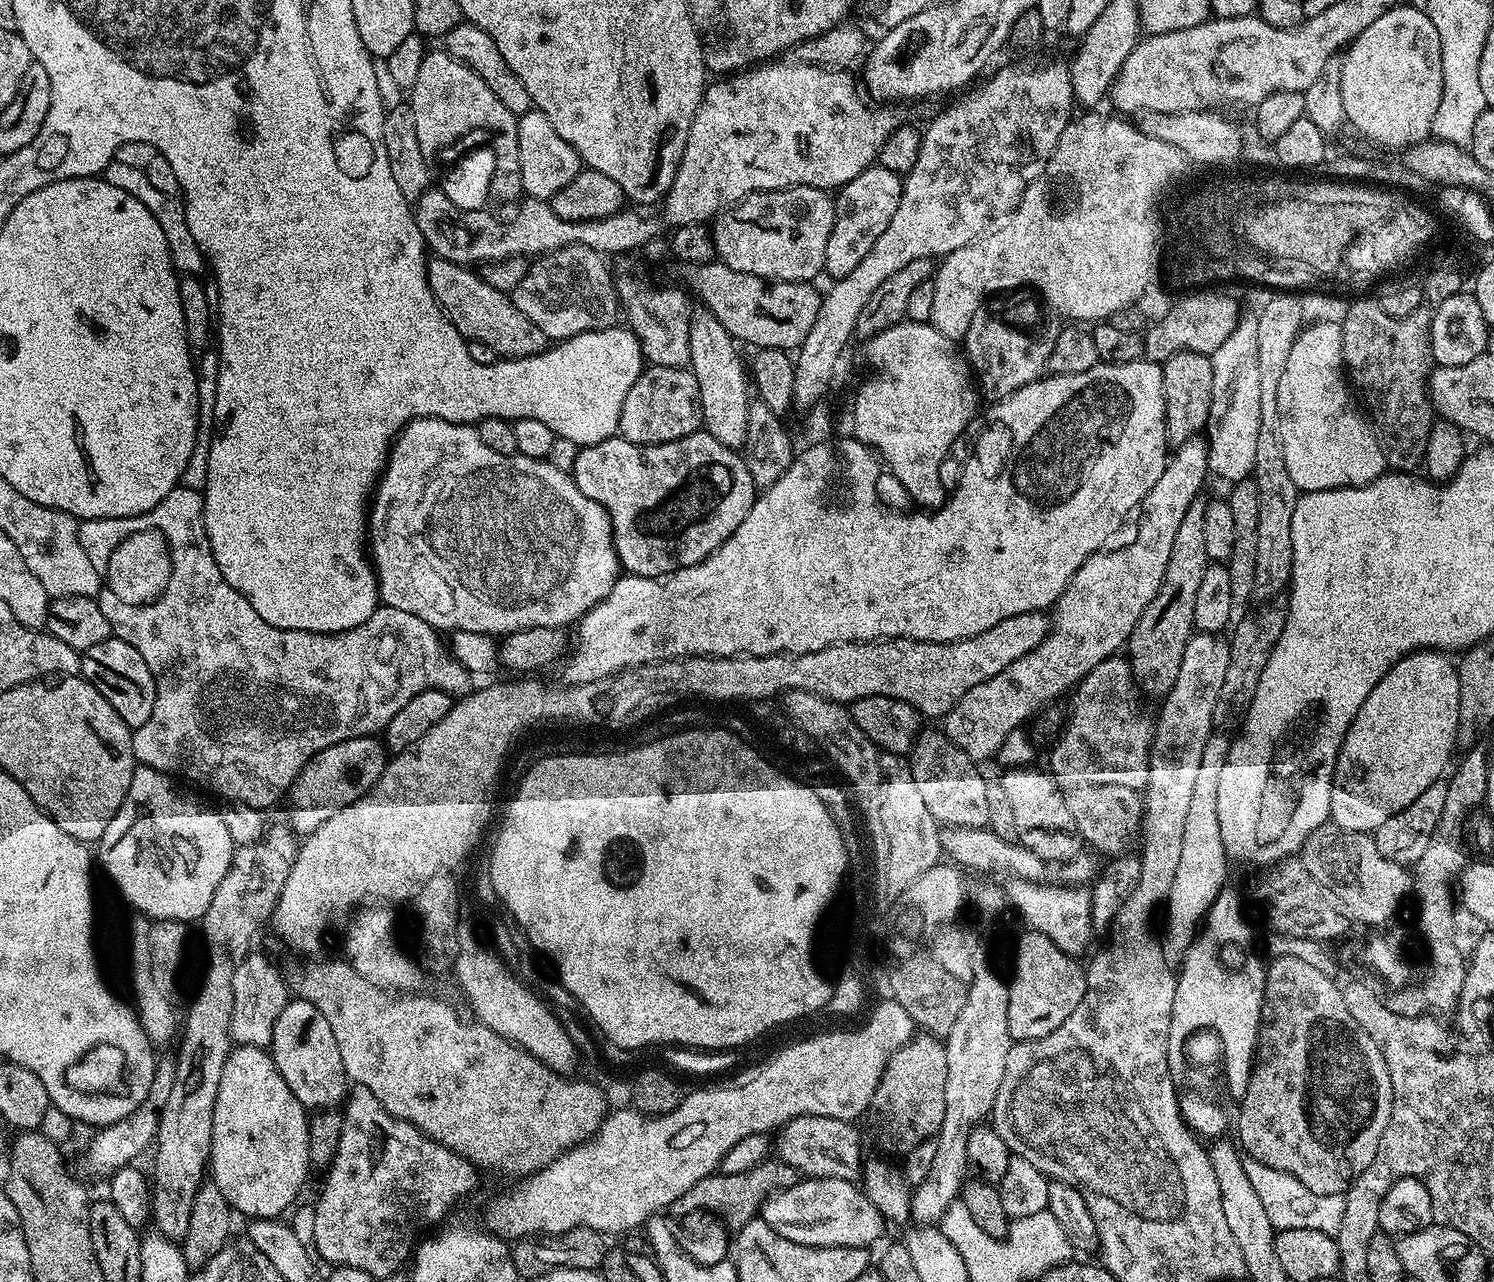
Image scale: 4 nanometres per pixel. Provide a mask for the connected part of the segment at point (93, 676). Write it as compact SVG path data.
M111 638L84 650L80 658L80 676L92 684L114 710L118 710L118 718L122 718L128 728L140 728L142 722L154 714L156 683L150 674L150 666L146 666L142 654L138 654L130 642Z

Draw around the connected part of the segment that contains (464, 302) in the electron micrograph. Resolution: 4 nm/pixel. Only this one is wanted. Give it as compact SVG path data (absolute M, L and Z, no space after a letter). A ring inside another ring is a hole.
M432 258L428 260L428 281L438 306L465 340L486 342L486 346L493 348L500 358L536 356L549 347L548 337L542 334L542 330L538 330L538 326L534 326L534 322L530 322L530 318L526 318L526 314L522 314L522 310L518 310L518 306L514 306L511 295L494 290L494 286L487 284L471 267L456 264L453 260Z

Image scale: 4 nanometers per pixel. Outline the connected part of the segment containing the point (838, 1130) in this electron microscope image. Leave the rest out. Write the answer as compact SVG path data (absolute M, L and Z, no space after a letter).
M799 1116L779 1129L774 1152L780 1163L799 1170L801 1177L855 1181L861 1175L860 1132L855 1123L825 1116Z

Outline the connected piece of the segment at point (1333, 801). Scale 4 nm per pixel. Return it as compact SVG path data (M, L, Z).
M1440 650L1412 652L1402 657L1385 674L1382 682L1370 690L1366 702L1362 702L1358 714L1350 722L1336 759L1330 798L1331 823L1351 832L1375 833L1386 818L1398 814L1398 810L1406 810L1406 806L1410 806L1426 786L1445 775L1452 748L1457 747L1460 674L1457 665L1453 661L1451 664L1444 656L1447 655Z

